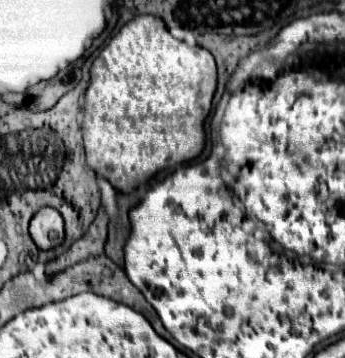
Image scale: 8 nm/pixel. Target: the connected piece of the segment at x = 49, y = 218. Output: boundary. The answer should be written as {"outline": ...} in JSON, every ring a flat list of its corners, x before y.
{"outline":[[41,208,31,220,31,238,39,250,53,250,65,238,63,218,53,208]]}

